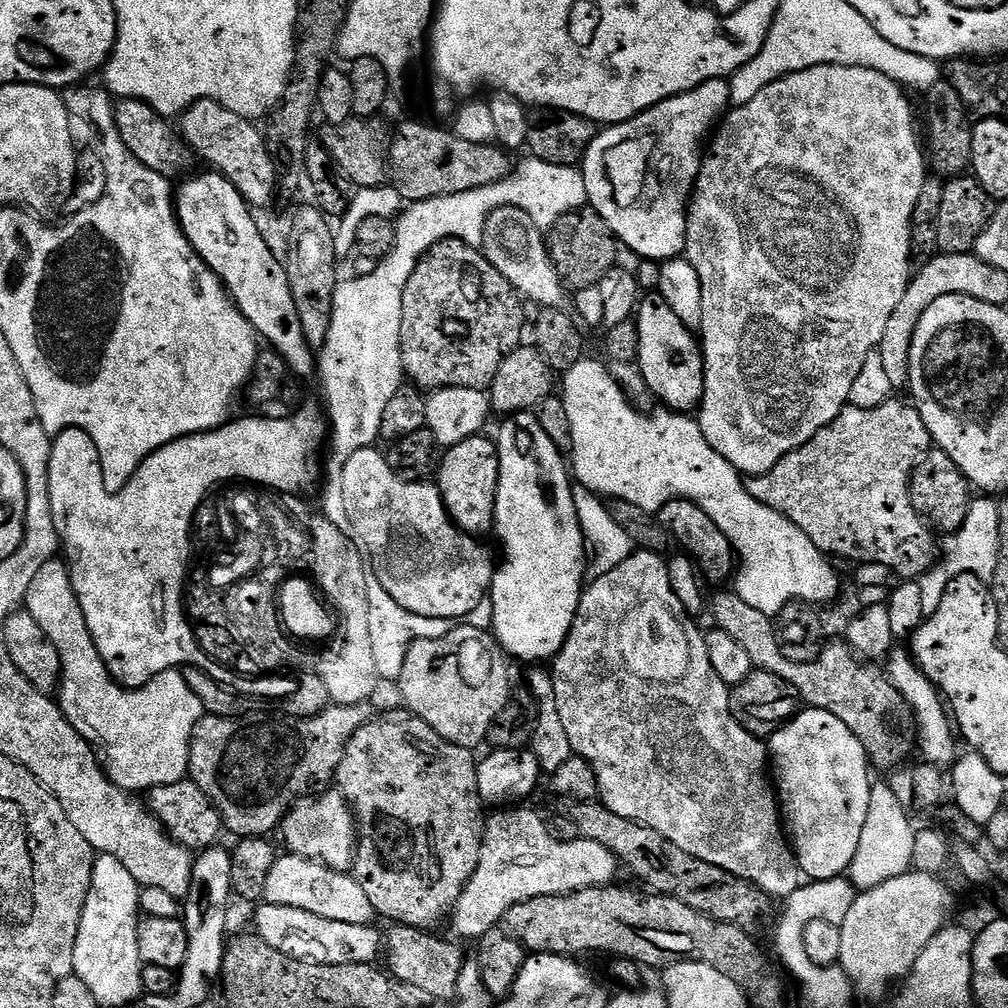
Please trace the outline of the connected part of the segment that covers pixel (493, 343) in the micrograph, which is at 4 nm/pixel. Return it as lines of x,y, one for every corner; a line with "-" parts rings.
444,240
441,244
435,244
428,253
416,264
414,274
410,274
410,282
406,282
406,290
402,294
402,326
400,327
400,353
402,354
402,366
404,375
411,383
421,390
435,390
438,388
478,388
487,389
493,378
498,374
498,366
502,366
504,357
509,356
515,348
521,347
526,336
526,324
524,328
524,308
521,297
498,270
484,257
479,247
464,244
460,240

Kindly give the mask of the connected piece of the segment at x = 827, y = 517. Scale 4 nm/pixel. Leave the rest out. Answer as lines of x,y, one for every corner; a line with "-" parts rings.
893,398
888,403
870,410
845,406
838,414
838,418
834,418
832,424
818,430
818,434
814,434
814,438
810,438
810,442
806,442
798,450
786,454
786,458
782,458
778,462
778,466
774,466
761,476
744,476
743,481
746,491
754,498
758,498
758,502
762,502
762,506
770,506
770,510
778,510
778,514
790,518
790,522
794,522
794,526
801,528
810,538
810,542
814,542
814,546
818,546
820,551
829,557
848,559
856,564
881,564
888,568
889,573
896,575
897,572
900,578
919,578
929,568
933,567
938,556
938,544
936,548
935,542
932,541
932,536
934,537
933,529
929,528
914,510
912,495
908,486
912,483
912,472
920,463
920,459
933,447
933,442
932,435
926,430
920,413
911,403
899,404
898,400

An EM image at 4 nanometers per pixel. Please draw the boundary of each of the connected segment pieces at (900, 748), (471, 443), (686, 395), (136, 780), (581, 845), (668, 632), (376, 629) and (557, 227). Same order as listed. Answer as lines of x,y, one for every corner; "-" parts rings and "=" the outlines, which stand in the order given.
734,590
720,592
711,597
710,612
712,620
719,631
730,634
734,642
739,642
750,654
753,669
770,674
778,674
778,678
786,678
794,690
798,690
801,701
807,707
826,710
834,714
862,742
868,751
868,759
873,765
891,769
908,752
908,739
913,739
917,731
916,716
912,708
904,700
879,667
857,657
847,643
829,643
821,648
817,660
810,662
790,662
776,641
776,625
773,617
762,614
762,610
754,610
754,606
746,606
746,602
=
481,434
458,442
458,446
443,453
438,473
440,497
444,499
452,520
470,536
483,537
483,532
491,533
496,522
496,491
500,477
500,459
495,439
=
658,294
641,299
634,319
638,326
636,364
649,393
656,395
664,406
699,405
704,396
704,353
697,333
687,328
=
57,558
46,562
42,570
38,570
38,578
28,591
26,611
42,626
42,630
54,642
60,655
60,687
58,703
64,717
78,730
89,744
104,744
102,767
108,773
109,780
129,794
144,794
158,786
173,784
188,776
188,751
192,741
192,731
201,716
205,715
202,702
194,698
194,690
186,686
183,675
179,671
169,670
158,674
141,688
121,688
106,670
102,658
98,654
98,646
94,646
94,638
90,638
90,630
86,626
86,618
78,606
78,598
72,589
72,579
68,573
67,563
=
524,806
496,810
493,816
491,813
487,817
478,870
474,870
450,913
450,924
460,936
484,936
486,930
497,927
518,902
543,896
565,896
568,892
603,886
617,879
618,859
606,846
585,839
558,842
558,838
550,838
543,815
540,817
520,807
=
636,550
630,558
626,558
626,562
618,562
614,570
595,577
591,583
580,593
580,605
570,626
570,634
562,650
554,657
550,671
562,727
566,729
566,734
570,738
573,753
586,758
586,762
594,766
600,791
598,800
619,817
632,819
636,823
642,823
656,830
679,849
686,850
688,854
712,866
721,867
722,870
740,879
756,884
770,897
787,898
794,894
802,885
802,873
796,854
792,851
789,837
782,827
782,809
778,803
777,793
774,791
773,781
770,779
770,757
765,741
761,737
751,736
734,718
730,710
729,685
724,684
722,678
714,674
714,666
710,666
710,654
706,650
704,641
705,633
696,629
697,621
685,613
678,602
678,594
674,594
670,586
668,560
658,552
=
369,578
366,582
366,598
370,606
370,646
374,650
374,666
376,675
381,681
399,681
402,674
402,662
406,662
406,654
415,640
442,638
453,628
451,620
442,618
422,618
418,614
410,614
386,590
382,590
382,582
=
581,210
558,218
546,239
554,270
567,289
595,288
602,278
606,278
608,271
616,267
618,241
603,218
594,211

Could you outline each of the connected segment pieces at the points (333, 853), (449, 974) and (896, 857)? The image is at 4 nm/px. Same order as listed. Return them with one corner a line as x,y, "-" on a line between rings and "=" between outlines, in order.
339,790
324,792
313,800
301,799
293,804
284,817
282,833
288,843
287,851
297,856
305,856
307,860
317,860
335,872
348,872
356,858
356,842
358,829
356,817
344,793
=
397,924
389,929
382,940
386,960
388,956
387,971
401,985
409,984
410,987
417,988
422,995
429,996
432,1000
445,1000
445,1002
455,1000
458,976
462,974
466,953
458,945
436,936
440,934
432,930
411,928
405,924
=
908,770
895,772
891,773
892,788
888,784
876,782
870,790
870,810
866,814
866,826
862,826
862,838
858,842
858,850
850,869
850,879
860,890
882,886
882,882
890,882
890,878
898,878
912,868
917,829
908,821
908,814
902,804
913,803
912,774

